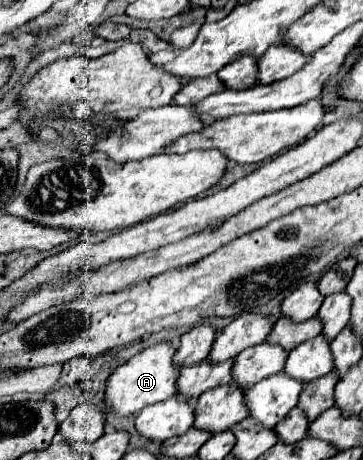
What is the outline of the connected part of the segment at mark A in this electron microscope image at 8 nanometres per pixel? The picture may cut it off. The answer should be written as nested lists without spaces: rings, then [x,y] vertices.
[[[157,343],[153,347],[143,349],[135,357],[131,357],[125,365],[117,367],[109,379],[105,389],[105,405],[113,415],[129,417],[139,413],[143,407],[165,401],[175,395],[175,379],[179,371],[173,367],[171,357],[175,353],[175,347],[171,343]]]

